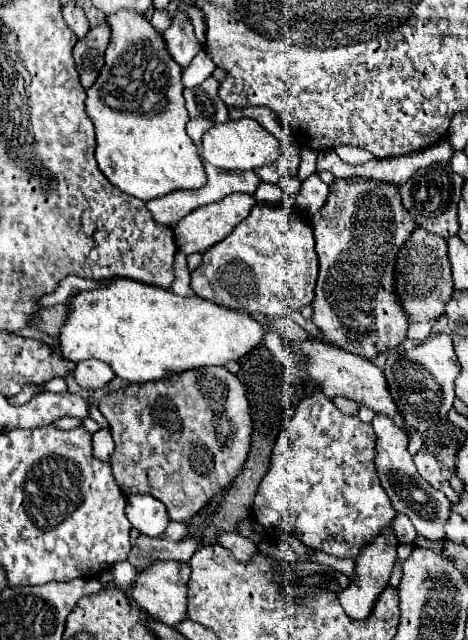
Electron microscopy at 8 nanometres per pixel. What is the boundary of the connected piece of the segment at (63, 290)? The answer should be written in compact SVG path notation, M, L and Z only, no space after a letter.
M69 275L65 279L61 280L59 287L52 294L45 295L39 300L39 304L42 308L51 307L59 303L66 301L71 291L77 290L92 290L98 289L105 284L105 280L94 280L87 278L80 278L74 275Z

